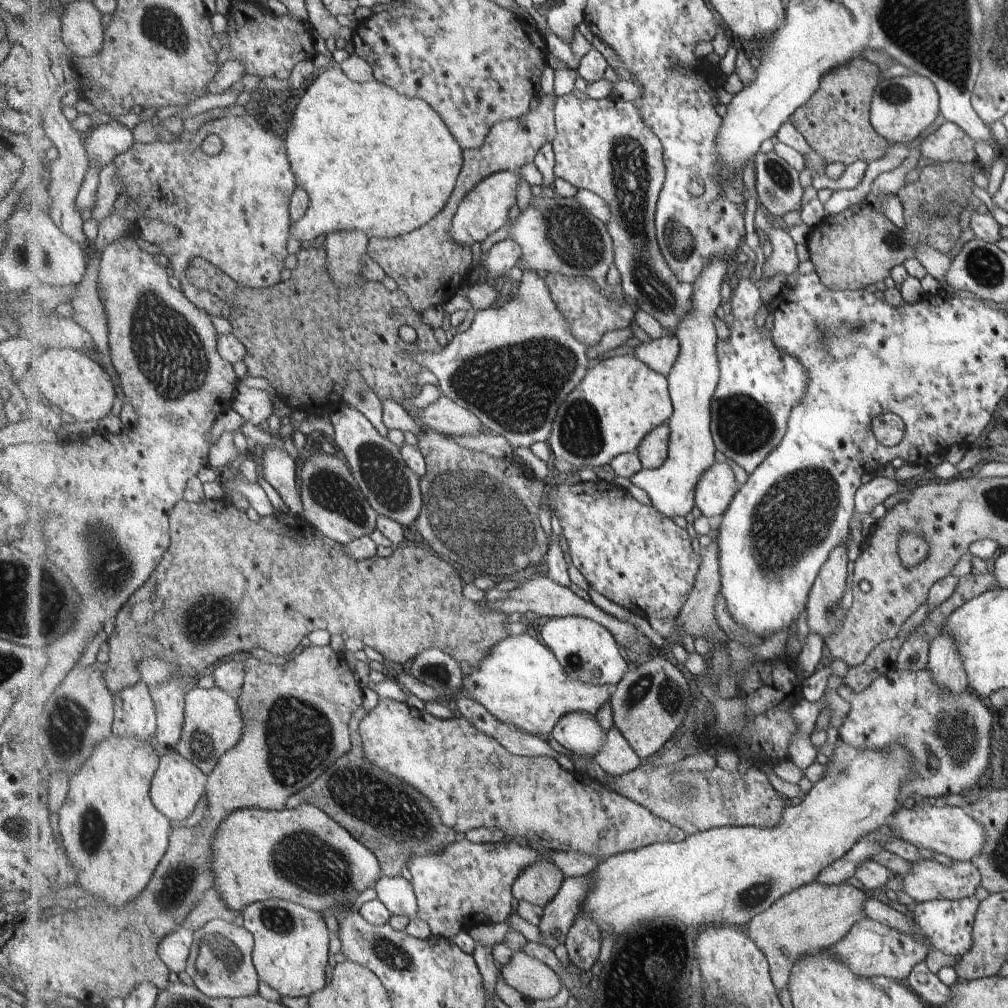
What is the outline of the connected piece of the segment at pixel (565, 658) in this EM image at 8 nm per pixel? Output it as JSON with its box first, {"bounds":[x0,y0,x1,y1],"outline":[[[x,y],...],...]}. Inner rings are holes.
{"bounds":[540,617,629,686],"outline":[[[553,617],[540,630],[544,643],[552,649],[573,681],[583,681],[595,686],[617,686],[629,672],[627,660],[619,652],[616,636],[605,625],[587,617]]]}

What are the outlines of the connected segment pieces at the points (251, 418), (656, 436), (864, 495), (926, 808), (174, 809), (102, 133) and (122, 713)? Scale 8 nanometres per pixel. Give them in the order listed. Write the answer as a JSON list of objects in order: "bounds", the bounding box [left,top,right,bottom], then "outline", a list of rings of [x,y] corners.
[{"bounds":[233,384,274,425],"outline":[[[240,384],[234,396],[233,410],[251,425],[263,424],[274,414],[274,402],[266,391]]]},{"bounds":[637,423,671,469],"outline":[[[669,423],[662,424],[652,430],[637,450],[642,460],[643,469],[658,469],[668,459],[671,429]]]},{"bounds":[856,475,899,516],"outline":[[[876,475],[866,485],[862,485],[856,492],[856,510],[860,516],[871,512],[874,506],[881,504],[885,498],[899,490],[895,479],[888,479]]]},{"bounds":[886,800,984,861],"outline":[[[912,800],[911,808],[900,807],[896,814],[889,818],[886,826],[899,839],[913,844],[916,848],[925,848],[931,852],[939,852],[956,861],[969,861],[976,857],[982,850],[984,843],[984,829],[978,825],[971,816],[968,810],[960,807],[952,807],[937,802],[931,805],[926,801],[921,800],[916,803]]]},{"bounds":[152,748,208,820],"outline":[[[176,748],[160,758],[160,767],[152,780],[152,799],[156,807],[170,820],[189,818],[201,796],[206,794],[208,776],[189,757],[183,756]]]},{"bounds":[84,120,133,170],"outline":[[[117,120],[94,126],[84,138],[84,149],[91,164],[98,165],[99,170],[109,162],[120,157],[133,146],[133,132]]]},{"bounds":[113,680,158,741],"outline":[[[140,680],[114,695],[113,732],[141,737],[146,741],[155,738],[158,718],[151,691],[152,688]]]}]

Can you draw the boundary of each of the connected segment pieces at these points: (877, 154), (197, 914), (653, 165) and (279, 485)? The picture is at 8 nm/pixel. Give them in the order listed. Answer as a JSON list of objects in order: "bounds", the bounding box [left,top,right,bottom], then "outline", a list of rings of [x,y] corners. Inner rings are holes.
[{"bounds":[789,57,889,166],"outline":[[[863,57],[831,69],[822,78],[819,90],[791,116],[789,122],[825,158],[826,164],[842,161],[849,166],[857,160],[870,163],[884,155],[889,142],[876,132],[871,120],[873,91],[880,69]]]},{"bounds":[181,889,238,932],"outline":[[[209,889],[196,902],[192,912],[186,916],[186,921],[182,922],[181,928],[196,932],[213,919],[223,919],[232,923],[238,913],[225,904],[217,889]]]},{"bounds":[552,94,694,334],"outline":[[[573,94],[556,98],[557,138],[552,142],[556,154],[556,176],[571,183],[577,189],[596,192],[613,210],[613,217],[606,224],[611,233],[616,254],[614,265],[620,273],[623,292],[636,300],[636,305],[653,316],[671,333],[677,334],[678,327],[692,311],[694,284],[681,281],[672,271],[661,252],[656,233],[656,210],[660,192],[666,181],[664,144],[651,128],[644,124],[640,110],[634,101],[623,102],[621,98],[581,100]]]},{"bounds":[262,446,304,518],"outline":[[[271,446],[263,452],[262,472],[290,512],[304,518],[304,504],[297,486],[297,464],[291,454],[285,449]]]}]

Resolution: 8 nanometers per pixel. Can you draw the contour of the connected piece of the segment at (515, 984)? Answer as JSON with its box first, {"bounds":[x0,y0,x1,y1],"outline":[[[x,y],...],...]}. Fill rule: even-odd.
{"bounds":[501,952,563,1001],"outline":[[[515,952],[501,969],[506,983],[530,1001],[555,998],[563,986],[560,976],[550,966],[524,952]]]}

